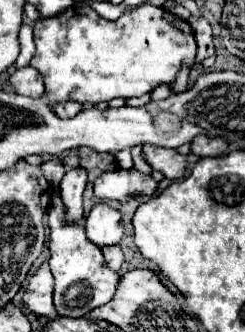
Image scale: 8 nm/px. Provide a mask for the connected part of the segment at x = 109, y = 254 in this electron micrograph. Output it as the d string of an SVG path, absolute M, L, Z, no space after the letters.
M111 245L111 247L103 247L101 251L105 255L107 265L113 271L121 271L121 265L123 265L123 251L121 251L121 247L119 245Z

